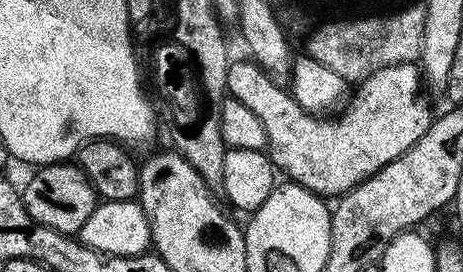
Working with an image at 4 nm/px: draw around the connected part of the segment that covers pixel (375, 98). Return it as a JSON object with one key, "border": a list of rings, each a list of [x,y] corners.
{"border":[[[249,58],[244,59],[234,59],[230,63],[227,70],[228,95],[243,102],[243,106],[247,106],[247,110],[251,110],[251,114],[263,122],[267,155],[274,169],[278,173],[286,172],[289,175],[286,177],[292,183],[301,184],[308,192],[314,192],[322,198],[340,198],[362,180],[374,176],[380,168],[411,150],[411,146],[415,146],[415,142],[427,134],[435,119],[435,112],[429,109],[429,100],[425,97],[420,67],[416,63],[392,64],[371,73],[366,80],[356,85],[357,93],[349,109],[338,120],[329,120],[333,118],[318,118],[314,113],[305,111],[293,95],[286,89],[284,92],[282,85],[263,71],[260,64]]]}

